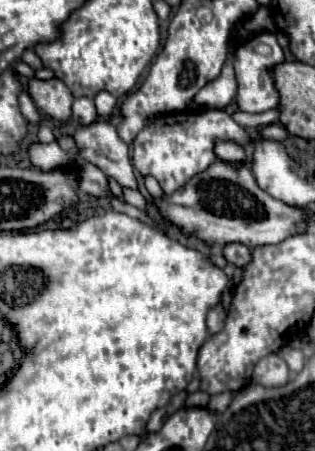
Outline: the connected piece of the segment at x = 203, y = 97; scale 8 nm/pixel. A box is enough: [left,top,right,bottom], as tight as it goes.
[196,52,236,108]

